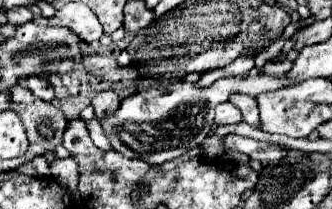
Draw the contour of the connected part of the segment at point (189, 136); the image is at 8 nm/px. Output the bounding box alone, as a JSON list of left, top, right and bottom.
[102,75,290,165]

